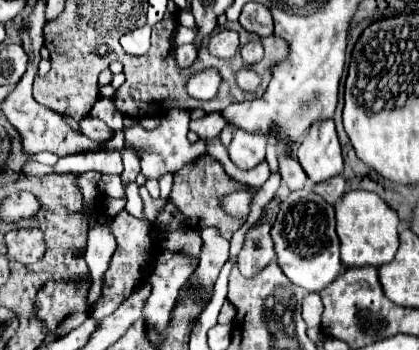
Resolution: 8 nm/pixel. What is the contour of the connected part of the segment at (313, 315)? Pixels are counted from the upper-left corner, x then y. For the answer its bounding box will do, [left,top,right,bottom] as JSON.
[303,293,323,327]

